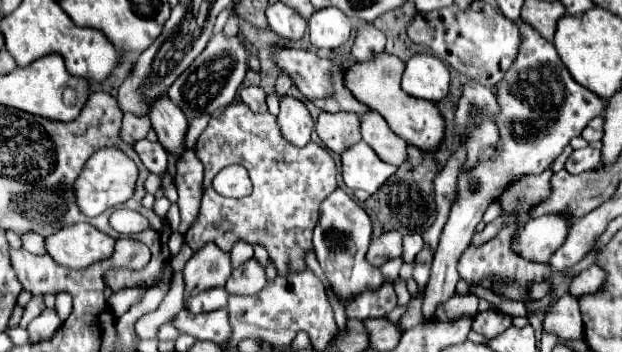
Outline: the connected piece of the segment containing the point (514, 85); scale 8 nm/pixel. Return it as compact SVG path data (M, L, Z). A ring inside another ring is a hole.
M517 21L517 25L523 35L523 45L515 65L511 65L511 69L505 73L505 79L499 83L497 91L497 99L501 105L501 141L497 143L497 153L489 161L477 165L467 175L459 177L459 197L453 203L449 221L443 227L433 257L429 283L423 289L421 323L437 321L437 307L447 303L455 295L455 285L459 281L459 257L469 247L471 237L475 233L475 225L481 221L481 215L487 209L487 205L513 179L521 175L541 173L543 169L551 167L553 159L557 159L563 153L569 141L573 137L579 137L585 125L605 111L603 101L599 101L599 97L595 97L595 93L591 93L589 89L583 89L583 85L579 85L569 75L553 43L545 41L535 29L531 29L523 21ZM571 131L575 133L573 137Z

